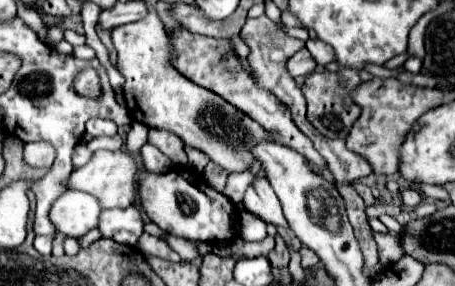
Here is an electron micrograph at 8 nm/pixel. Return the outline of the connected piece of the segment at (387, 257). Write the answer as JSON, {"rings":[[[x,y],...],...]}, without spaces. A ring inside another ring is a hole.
{"rings":[[[373,232],[373,238],[375,238],[377,250],[379,250],[379,262],[383,266],[389,266],[403,256],[403,250],[399,246],[399,238],[395,238],[391,234],[381,234],[381,232]]]}

